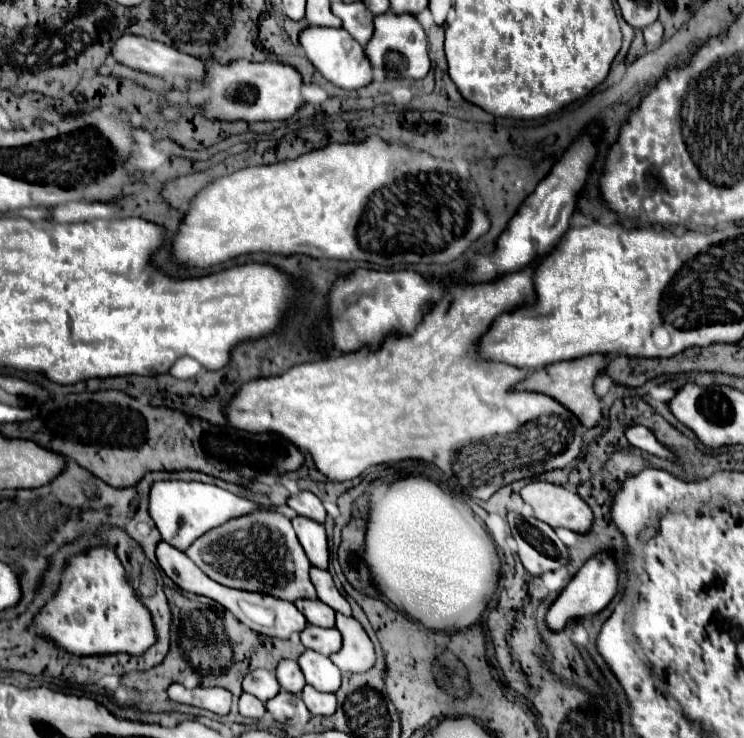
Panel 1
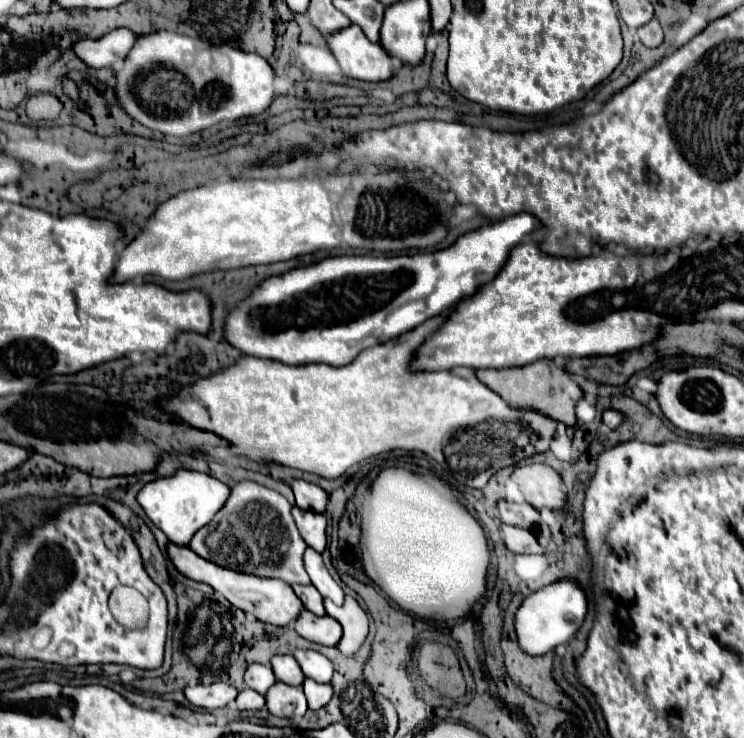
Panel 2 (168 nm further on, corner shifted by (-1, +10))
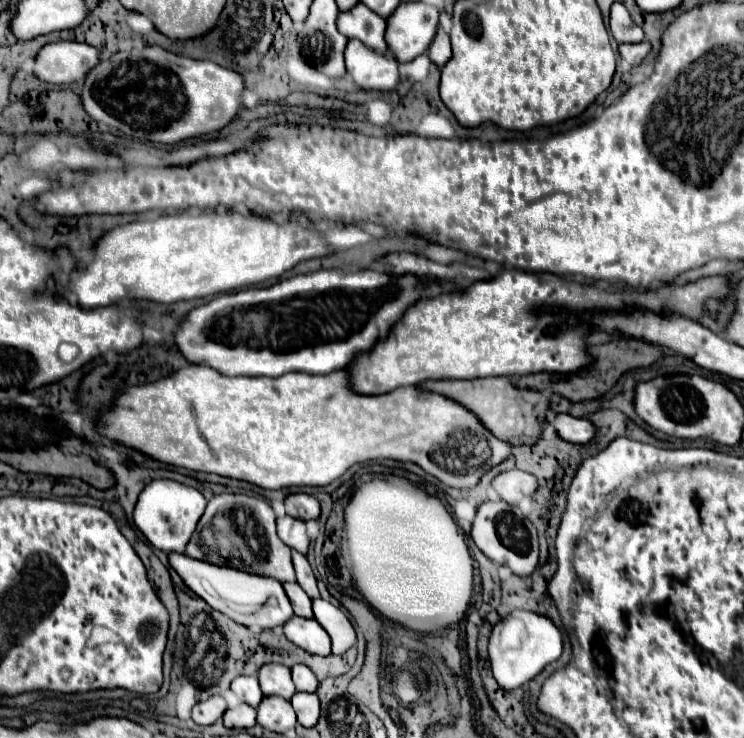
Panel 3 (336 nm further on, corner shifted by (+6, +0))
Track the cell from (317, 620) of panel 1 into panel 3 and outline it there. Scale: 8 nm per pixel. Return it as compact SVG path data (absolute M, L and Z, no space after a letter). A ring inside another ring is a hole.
M283 584L285 594L291 600L293 612L301 618L313 618L313 610L311 610L311 598L303 592L303 588L299 588L299 584Z

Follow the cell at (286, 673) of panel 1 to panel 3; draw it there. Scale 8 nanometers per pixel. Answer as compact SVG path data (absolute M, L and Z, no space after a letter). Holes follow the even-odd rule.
M265 664L259 670L259 684L261 684L265 696L273 694L273 696L291 700L291 696L297 692L295 684L291 680L291 670L283 664Z

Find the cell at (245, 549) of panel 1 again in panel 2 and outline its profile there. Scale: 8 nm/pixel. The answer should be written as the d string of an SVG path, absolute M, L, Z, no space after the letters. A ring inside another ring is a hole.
M248 480L238 482L230 488L222 510L194 534L188 546L218 566L262 578L280 578L288 584L310 584L302 562L306 542L298 534L290 510L292 506L280 492Z

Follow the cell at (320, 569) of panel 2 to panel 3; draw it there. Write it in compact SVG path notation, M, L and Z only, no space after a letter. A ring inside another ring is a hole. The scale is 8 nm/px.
M293 552L293 566L295 566L295 572L297 572L297 584L307 592L307 596L321 598L321 594L317 590L315 574L313 574L307 558L303 554L299 554L299 552Z

